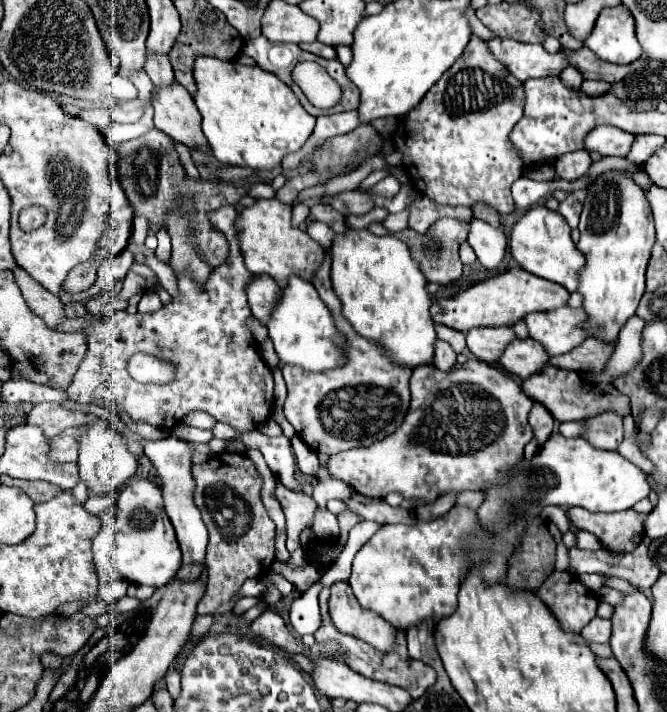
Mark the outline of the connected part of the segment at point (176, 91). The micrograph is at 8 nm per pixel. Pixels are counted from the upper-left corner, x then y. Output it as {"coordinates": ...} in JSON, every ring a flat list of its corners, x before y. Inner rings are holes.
{"coordinates":[[172,81,164,87,154,87,152,91,154,105,154,125,172,139,184,145,194,145,196,149,210,153,208,143,204,141,200,129,200,113,194,105,190,93,178,81]]}

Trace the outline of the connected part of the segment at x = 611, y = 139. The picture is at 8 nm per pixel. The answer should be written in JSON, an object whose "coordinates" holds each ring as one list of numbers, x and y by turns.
{"coordinates":[[602,125,588,133,588,137,584,139,584,149,588,153,596,151,602,157,626,157,632,143,634,143,632,133,624,133,622,129]]}

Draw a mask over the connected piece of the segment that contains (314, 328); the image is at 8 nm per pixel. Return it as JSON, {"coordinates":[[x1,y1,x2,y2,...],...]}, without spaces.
{"coordinates":[[290,277,288,279,288,285,280,291,278,299,276,299,276,305,272,309,272,315,266,323,268,327,268,335,276,347,276,353,280,357,280,363,288,363,288,365,300,365,308,371,326,371,326,369,334,369,334,367,340,367,344,361,346,361,346,355,344,355,344,337,340,337,340,333,336,331,334,323,332,323,332,315,328,311,328,307,320,301,314,285,306,279,300,279,300,277]]}

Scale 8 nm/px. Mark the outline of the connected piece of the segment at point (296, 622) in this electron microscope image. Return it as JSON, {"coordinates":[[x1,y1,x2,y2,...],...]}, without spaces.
{"coordinates":[[316,583,314,587,310,587,304,595,296,597,292,601,288,619,290,619,290,627,298,637,304,635,314,635,318,631,318,627,322,625,320,619,320,609,318,609,318,593,320,593,320,585]]}

